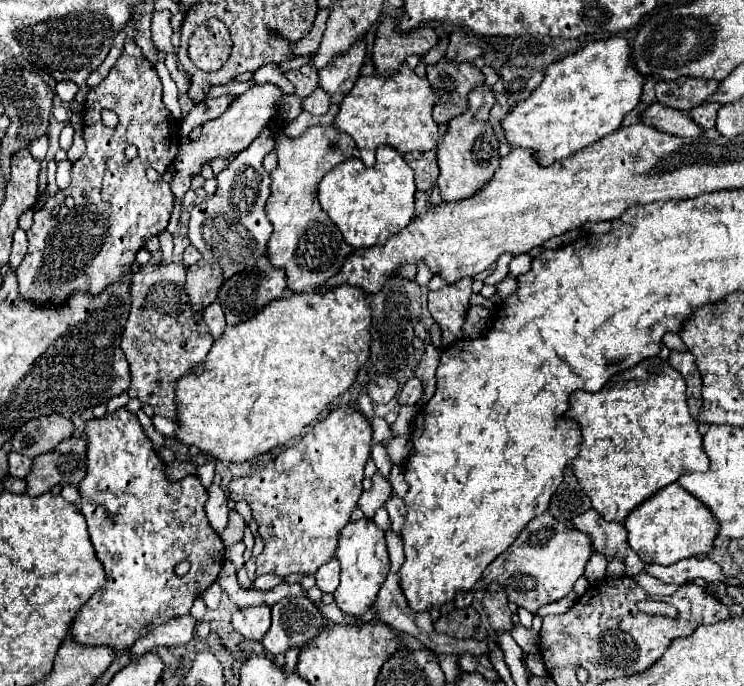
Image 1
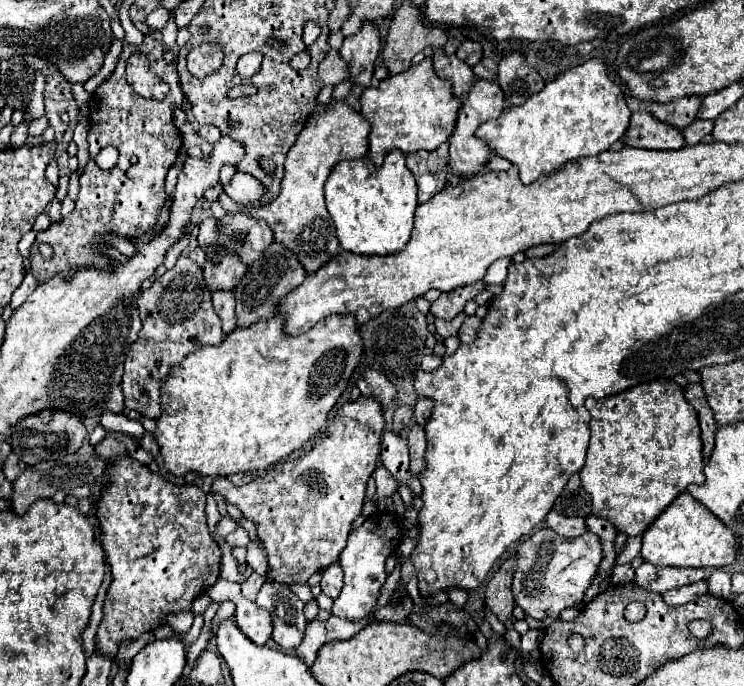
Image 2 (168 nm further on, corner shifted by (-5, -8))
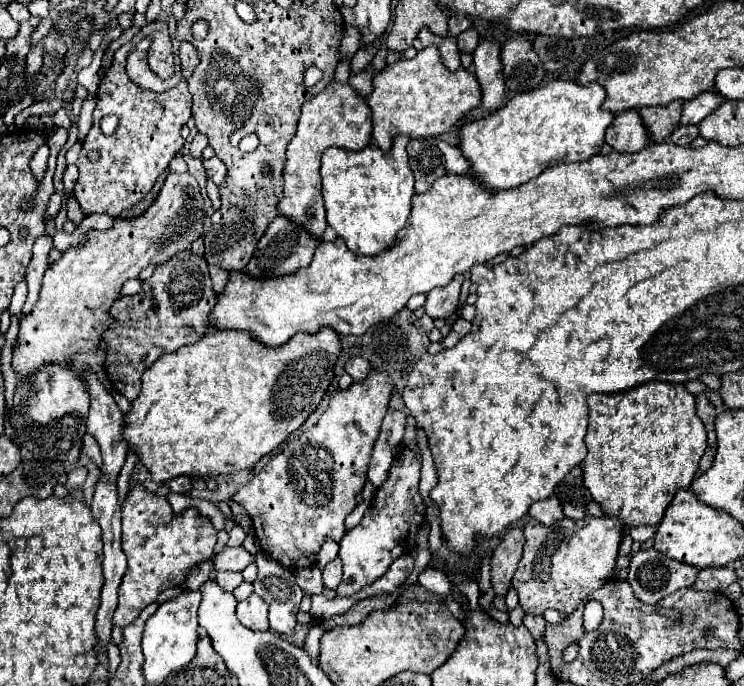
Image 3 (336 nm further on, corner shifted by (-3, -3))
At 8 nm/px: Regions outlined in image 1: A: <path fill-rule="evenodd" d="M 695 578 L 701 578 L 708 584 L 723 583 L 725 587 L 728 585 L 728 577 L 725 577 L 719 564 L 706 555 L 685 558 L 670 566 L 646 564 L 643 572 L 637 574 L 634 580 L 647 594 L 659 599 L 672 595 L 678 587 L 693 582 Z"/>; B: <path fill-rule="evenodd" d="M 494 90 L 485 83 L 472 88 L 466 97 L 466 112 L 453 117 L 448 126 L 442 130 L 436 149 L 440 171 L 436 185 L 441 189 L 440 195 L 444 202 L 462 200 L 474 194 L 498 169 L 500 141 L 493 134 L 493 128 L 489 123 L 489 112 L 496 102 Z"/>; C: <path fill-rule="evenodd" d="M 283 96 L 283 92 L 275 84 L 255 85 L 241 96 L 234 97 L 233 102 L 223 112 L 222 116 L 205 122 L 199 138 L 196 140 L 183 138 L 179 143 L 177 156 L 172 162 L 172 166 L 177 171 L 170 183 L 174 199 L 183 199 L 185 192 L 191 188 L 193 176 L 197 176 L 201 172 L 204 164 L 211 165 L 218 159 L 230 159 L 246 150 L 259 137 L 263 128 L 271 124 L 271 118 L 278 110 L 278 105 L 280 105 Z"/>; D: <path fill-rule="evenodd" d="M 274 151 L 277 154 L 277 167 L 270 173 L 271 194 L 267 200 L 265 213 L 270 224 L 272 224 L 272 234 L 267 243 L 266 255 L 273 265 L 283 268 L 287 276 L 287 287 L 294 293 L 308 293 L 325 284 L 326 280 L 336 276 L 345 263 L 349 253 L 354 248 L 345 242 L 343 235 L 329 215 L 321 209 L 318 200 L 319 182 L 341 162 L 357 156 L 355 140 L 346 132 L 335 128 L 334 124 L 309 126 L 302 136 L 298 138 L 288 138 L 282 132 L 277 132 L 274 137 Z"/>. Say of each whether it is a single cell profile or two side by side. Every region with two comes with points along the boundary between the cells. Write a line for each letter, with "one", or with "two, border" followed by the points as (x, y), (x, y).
A: two, border (643, 572), (649, 573), (665, 583), (675, 583), (678, 586)
B: one
C: one
D: one

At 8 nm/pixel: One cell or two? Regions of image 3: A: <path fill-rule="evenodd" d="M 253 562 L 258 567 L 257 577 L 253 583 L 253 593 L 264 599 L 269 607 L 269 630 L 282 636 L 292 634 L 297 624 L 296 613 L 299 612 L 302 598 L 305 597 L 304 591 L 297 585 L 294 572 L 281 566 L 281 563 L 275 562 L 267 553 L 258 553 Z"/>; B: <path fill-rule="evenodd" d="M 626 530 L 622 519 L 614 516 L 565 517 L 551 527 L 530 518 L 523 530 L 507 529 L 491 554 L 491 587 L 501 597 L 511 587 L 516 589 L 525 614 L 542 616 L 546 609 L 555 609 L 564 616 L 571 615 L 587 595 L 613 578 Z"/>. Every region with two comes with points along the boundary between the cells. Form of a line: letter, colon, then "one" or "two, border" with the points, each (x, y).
A: one
B: two, border (523, 530), (524, 543), (522, 553), (511, 576), (511, 586)

